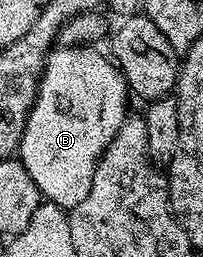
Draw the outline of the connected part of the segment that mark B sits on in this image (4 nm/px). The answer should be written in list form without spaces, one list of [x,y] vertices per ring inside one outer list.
[[[93,46],[54,47],[41,73],[37,100],[21,135],[19,159],[40,195],[50,204],[71,210],[87,198],[91,178],[111,138],[123,126],[131,91],[120,68]]]

